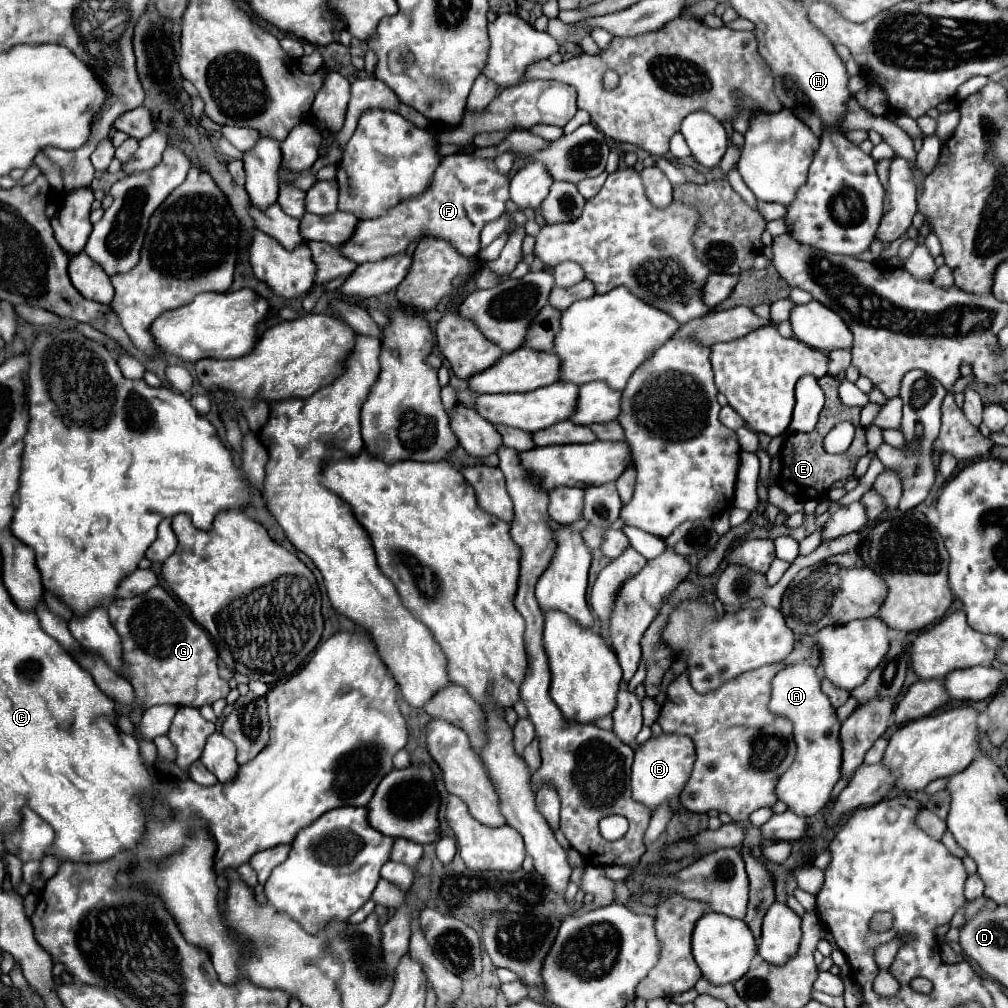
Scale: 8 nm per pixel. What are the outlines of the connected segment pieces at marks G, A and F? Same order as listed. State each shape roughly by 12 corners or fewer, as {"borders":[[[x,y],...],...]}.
{"borders":[[[164,588],[112,600],[136,706],[228,696],[212,640]],[[810,664],[772,678],[798,754],[776,798],[814,816],[840,780],[840,722]],[[446,156],[422,194],[360,220],[338,252],[362,264],[436,236],[476,258],[506,212],[494,160]]]}

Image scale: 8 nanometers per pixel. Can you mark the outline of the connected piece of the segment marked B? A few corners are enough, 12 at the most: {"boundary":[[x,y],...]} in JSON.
{"boundary":[[688,736],[636,748],[632,798],[654,810],[678,796],[696,760]]}

